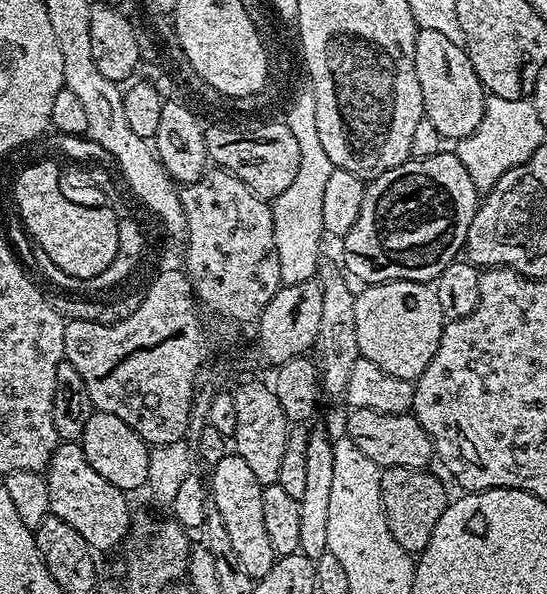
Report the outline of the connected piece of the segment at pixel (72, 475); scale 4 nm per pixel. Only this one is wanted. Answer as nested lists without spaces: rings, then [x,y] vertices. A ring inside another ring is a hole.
[[[62,442],[50,456],[50,463],[44,469],[48,486],[48,502],[53,516],[60,518],[72,530],[80,533],[86,545],[95,553],[106,552],[127,539],[131,531],[130,504],[127,493],[122,492],[108,478],[96,474],[84,458],[81,443]]]

